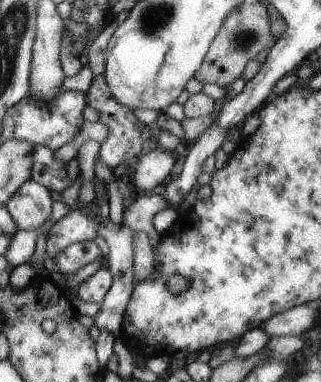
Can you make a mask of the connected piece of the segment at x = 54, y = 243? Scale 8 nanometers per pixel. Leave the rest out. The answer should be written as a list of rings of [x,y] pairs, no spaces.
[[[74,209],[60,218],[47,237],[47,255],[51,258],[64,251],[73,243],[94,240],[98,237],[96,222],[90,219],[84,211]]]

